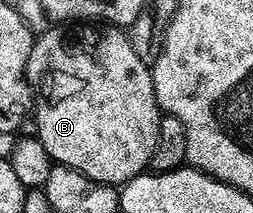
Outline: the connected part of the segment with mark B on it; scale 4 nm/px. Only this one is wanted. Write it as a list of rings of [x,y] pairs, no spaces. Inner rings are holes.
[[[66,21],[41,32],[26,62],[27,72],[38,78],[36,139],[55,164],[71,167],[97,183],[121,185],[149,168],[158,144],[162,115],[154,92],[154,76],[143,56],[136,53],[130,35],[113,25]]]

